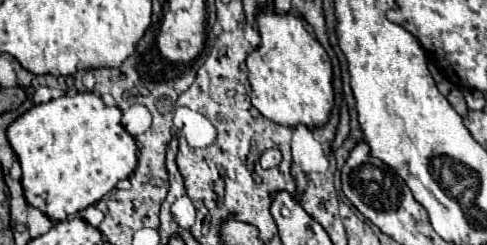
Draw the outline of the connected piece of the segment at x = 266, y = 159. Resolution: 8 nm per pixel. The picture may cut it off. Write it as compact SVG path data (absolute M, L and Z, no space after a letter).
M270 148L270 150L266 150L266 152L260 156L260 164L262 164L264 168L274 168L274 166L280 164L280 160L282 160L282 154L280 154L278 148Z

